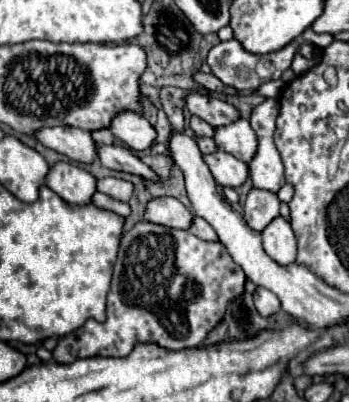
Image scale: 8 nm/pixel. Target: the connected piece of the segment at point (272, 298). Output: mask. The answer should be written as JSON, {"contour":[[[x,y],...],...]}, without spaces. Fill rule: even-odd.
{"contour":[[[260,287],[260,289],[254,293],[254,305],[256,305],[256,309],[258,309],[258,313],[260,313],[262,317],[270,317],[270,315],[276,315],[276,313],[280,311],[280,301],[278,301],[278,297],[276,297],[272,291],[264,289],[264,287]]]}

